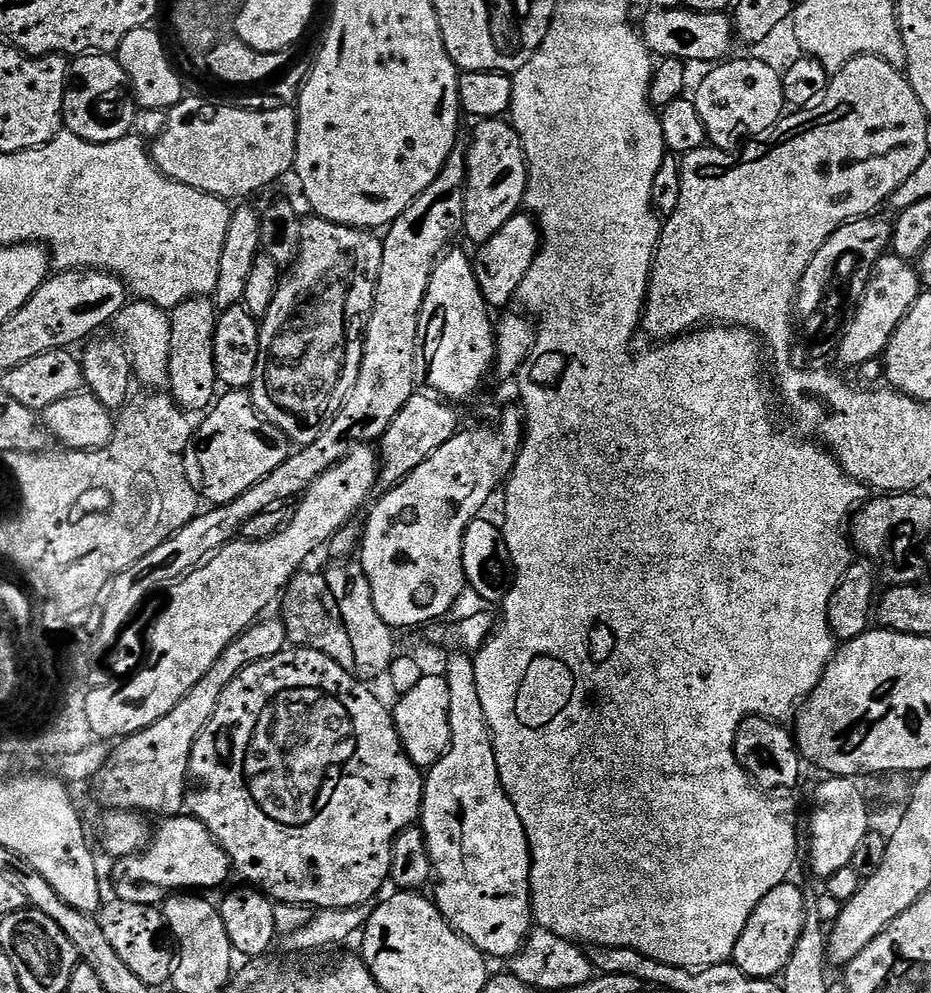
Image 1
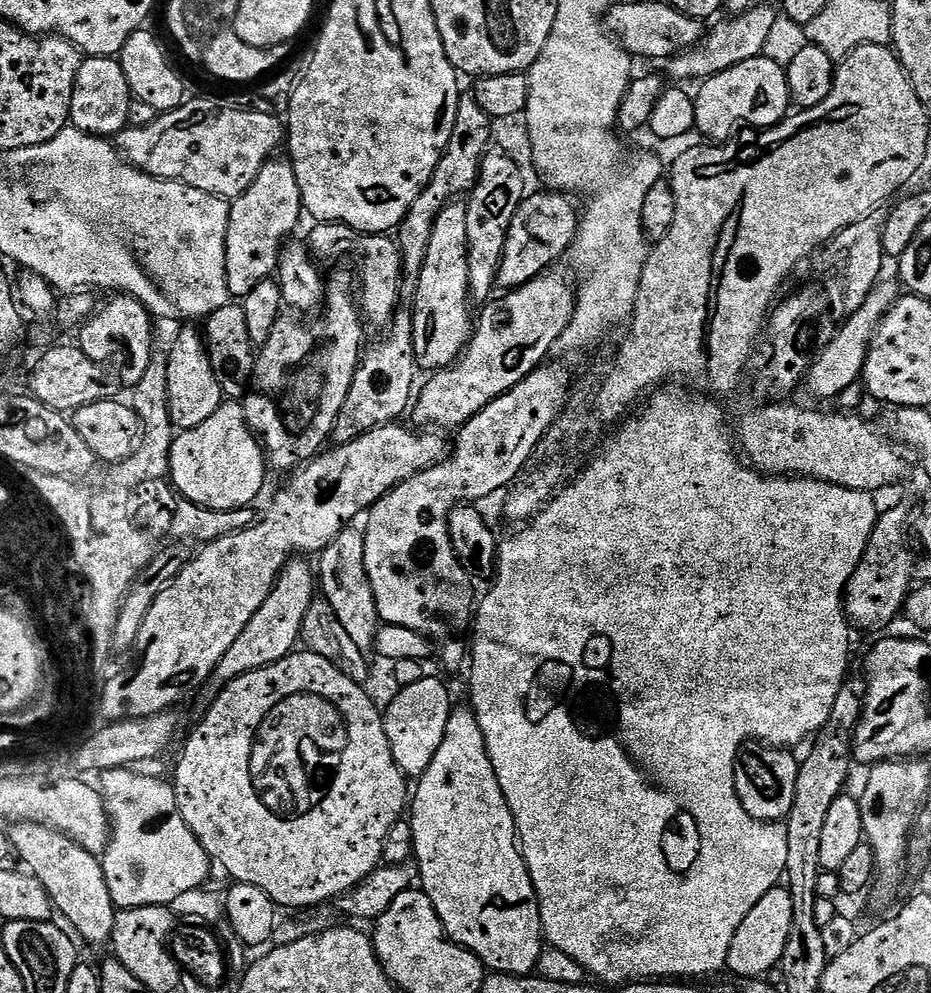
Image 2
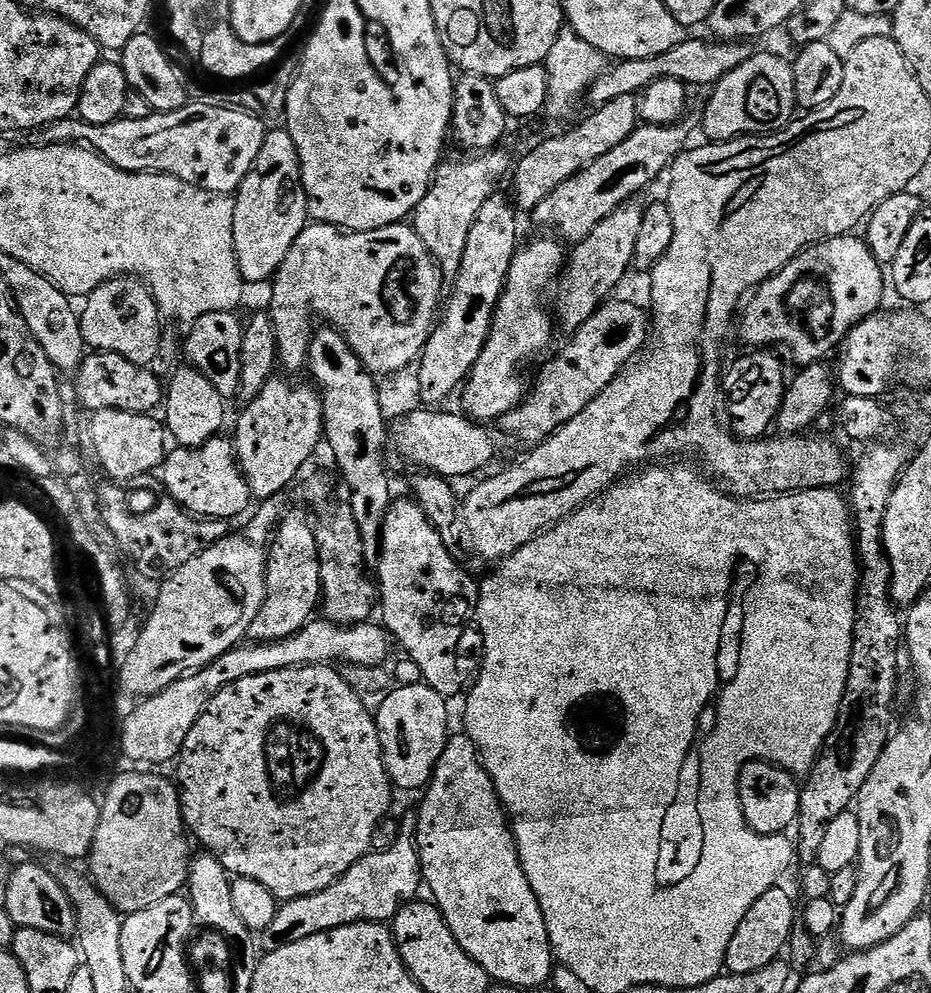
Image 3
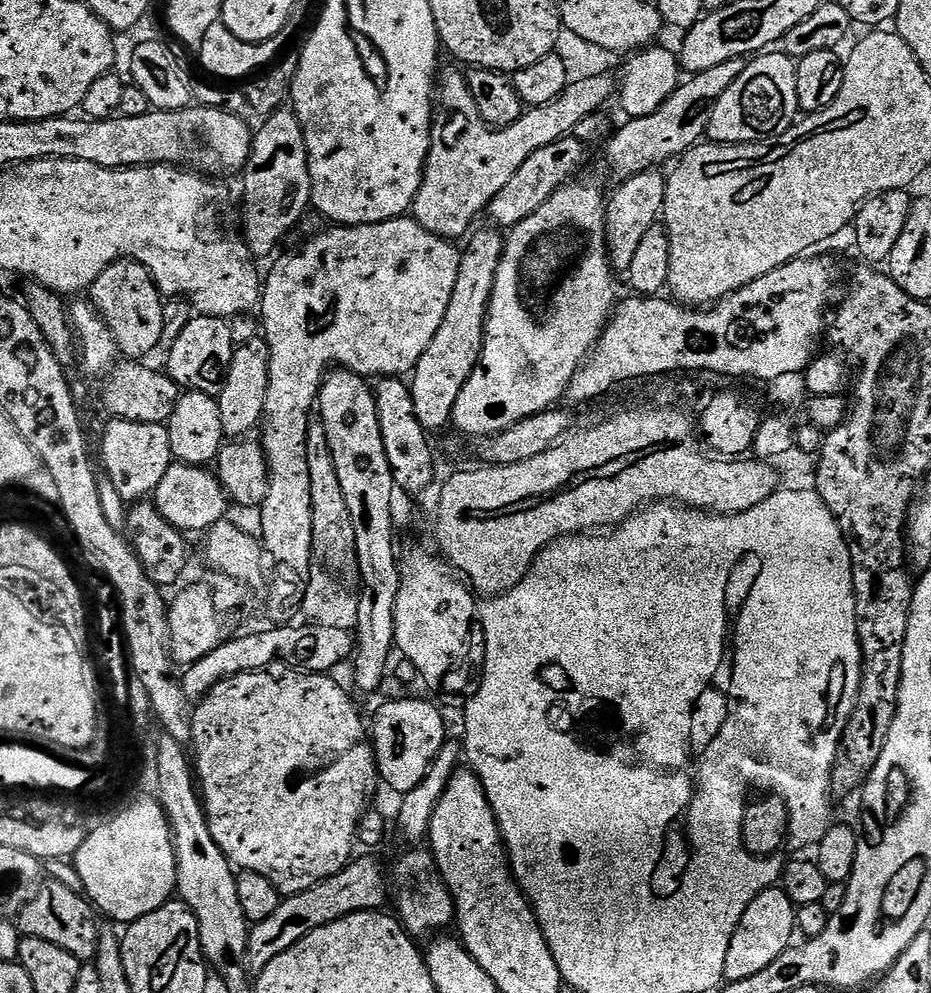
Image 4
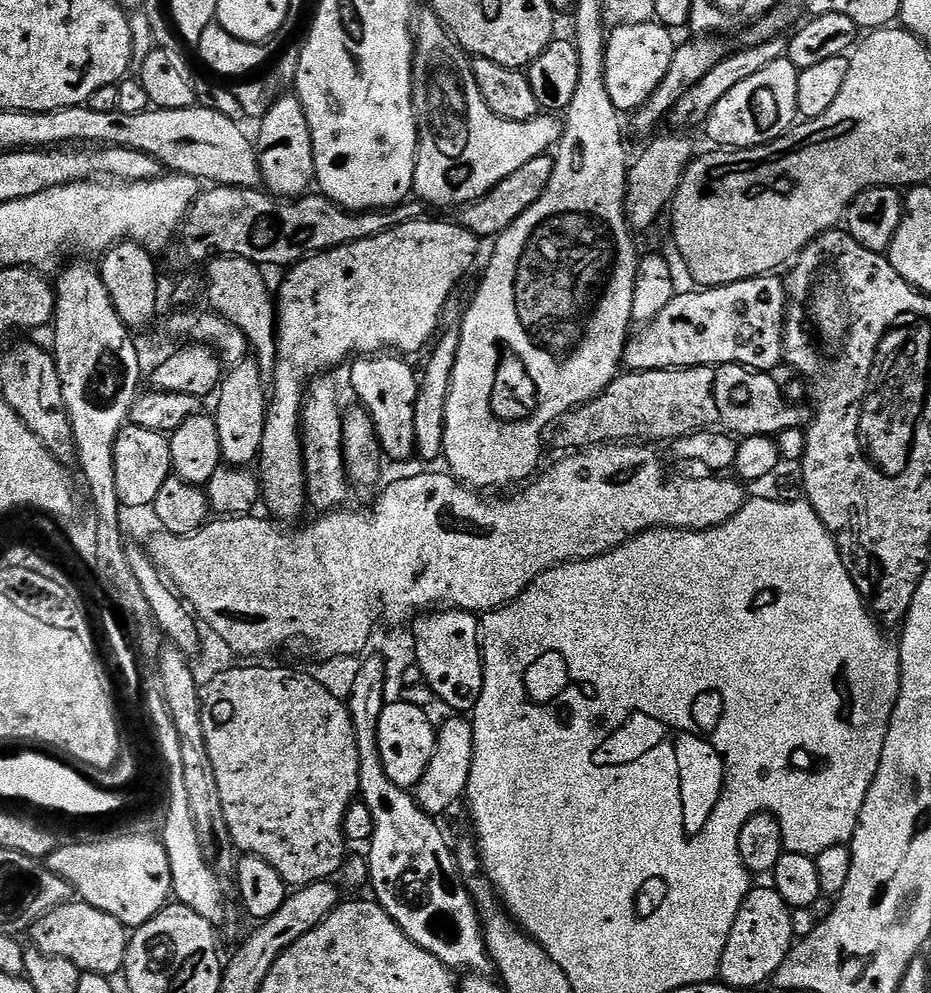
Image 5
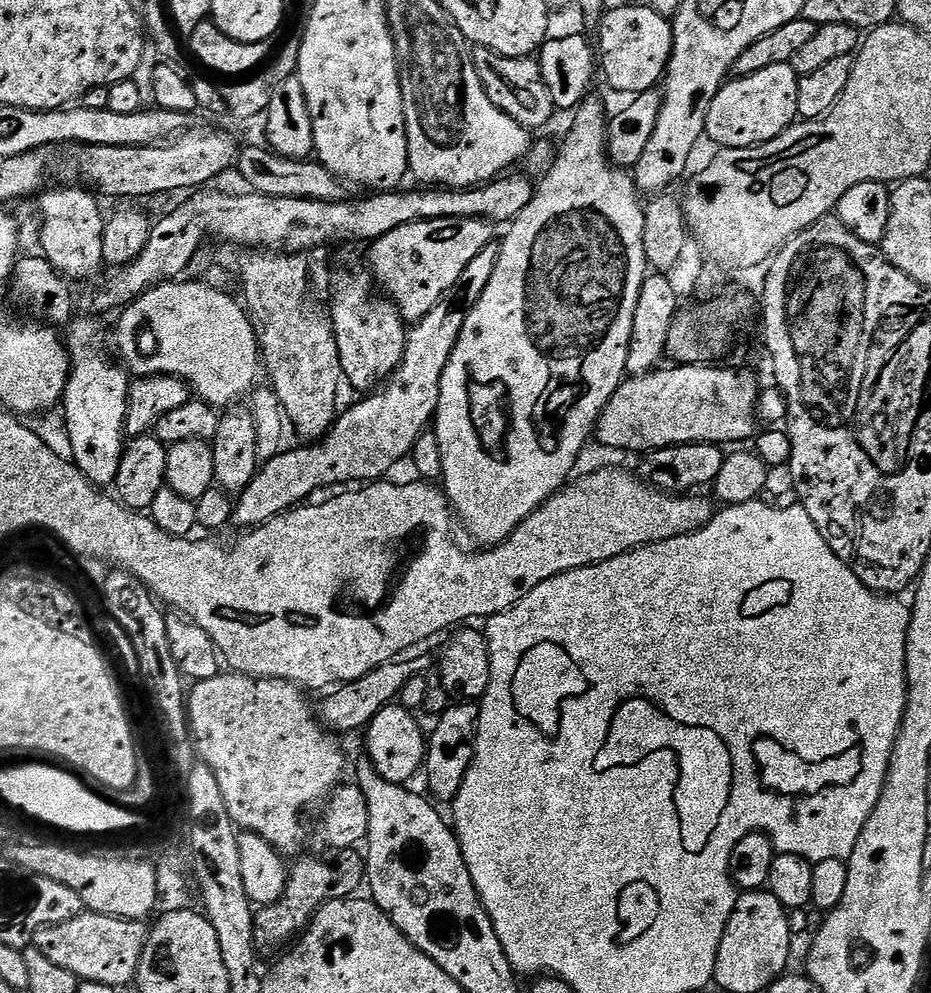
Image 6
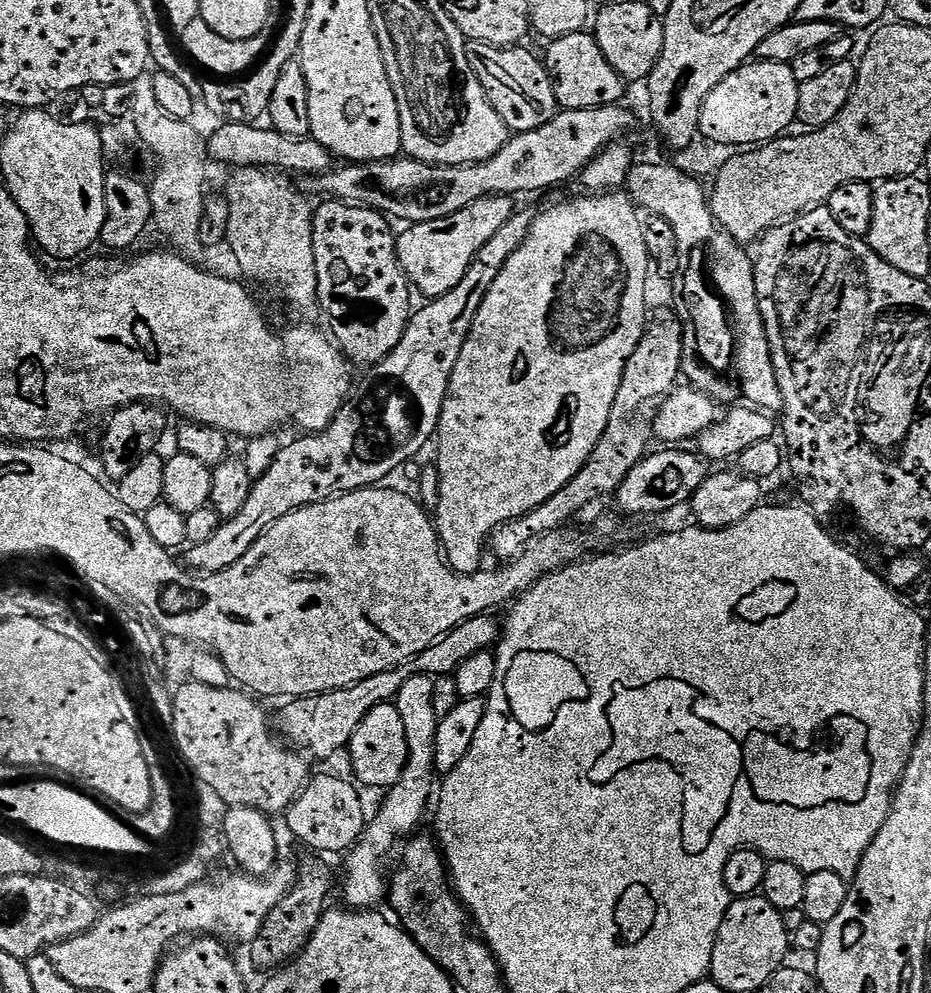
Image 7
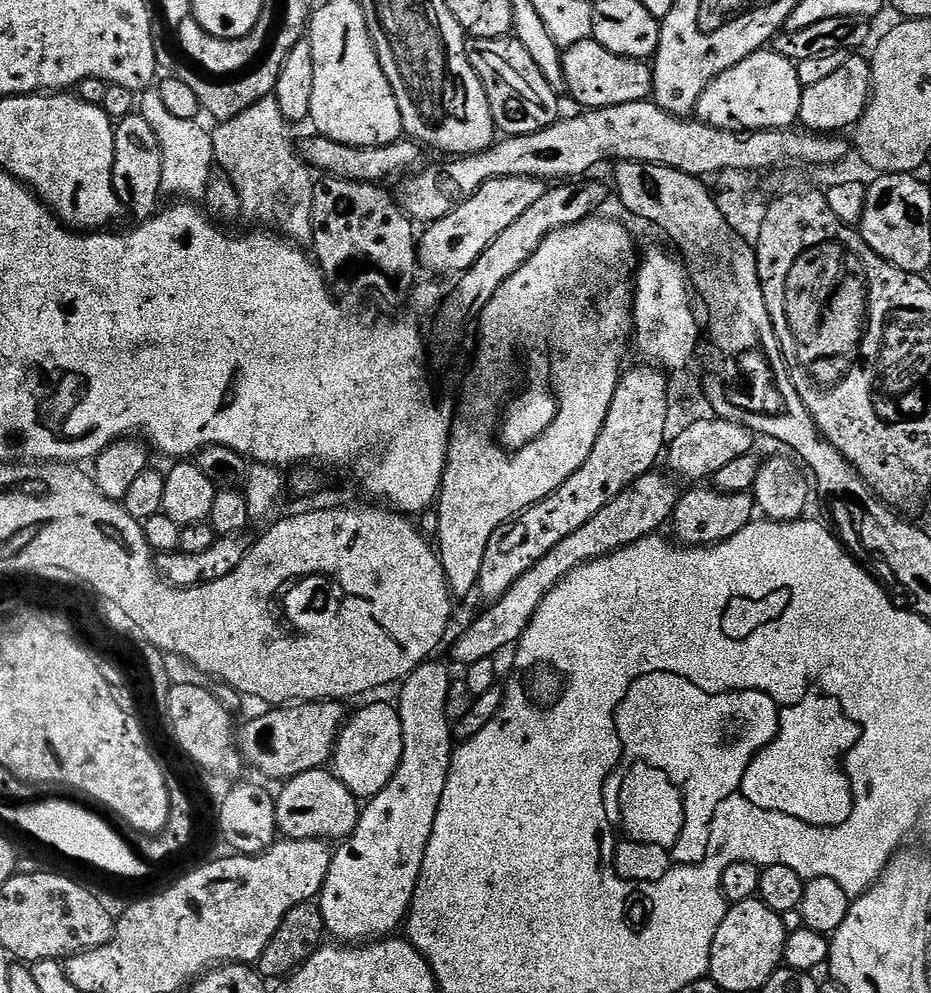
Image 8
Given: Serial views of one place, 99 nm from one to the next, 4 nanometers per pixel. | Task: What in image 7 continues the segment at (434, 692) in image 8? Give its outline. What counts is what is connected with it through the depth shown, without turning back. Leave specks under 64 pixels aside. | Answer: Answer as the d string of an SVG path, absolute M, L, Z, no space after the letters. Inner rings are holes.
M412 676L410 679L408 679L406 682L402 682L402 690L398 690L398 694L395 698L395 706L398 710L398 714L402 714L402 726L406 726L406 744L408 746L408 762L406 766L404 767L404 773L402 774L402 778L397 782L393 788L387 789L386 795L388 796L384 800L384 805L381 806L380 809L376 812L376 817L369 819L367 821L366 827L364 829L364 834L361 836L360 841L356 843L355 848L351 849L347 853L346 859L348 859L348 873L344 876L344 900L343 903L347 905L347 907L353 909L353 910L372 910L375 909L377 906L380 906L380 903L383 905L386 900L386 893L389 886L389 881L386 879L386 872L384 876L384 868L382 865L380 865L380 859L383 858L384 855L387 854L388 851L391 850L392 847L395 846L396 840L403 841L405 838L411 837L413 833L417 831L416 828L419 826L420 823L424 820L424 811L428 808L428 799L433 799L434 796L434 788L432 792L432 783L435 782L435 780L438 780L438 773L436 770L436 727L438 725L438 719L435 714L434 710L434 692L435 692L435 679L431 676Z

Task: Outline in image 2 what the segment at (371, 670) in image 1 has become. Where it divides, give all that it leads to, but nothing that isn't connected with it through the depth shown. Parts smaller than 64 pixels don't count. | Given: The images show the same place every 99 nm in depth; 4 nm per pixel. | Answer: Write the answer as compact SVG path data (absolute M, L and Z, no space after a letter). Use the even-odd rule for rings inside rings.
M356 526L347 527L319 553L318 560L318 584L322 589L323 599L328 600L333 607L334 614L342 622L343 629L350 634L354 645L365 654L371 653L382 621L374 602L370 578L366 574L366 542L363 531L359 527L356 529Z

